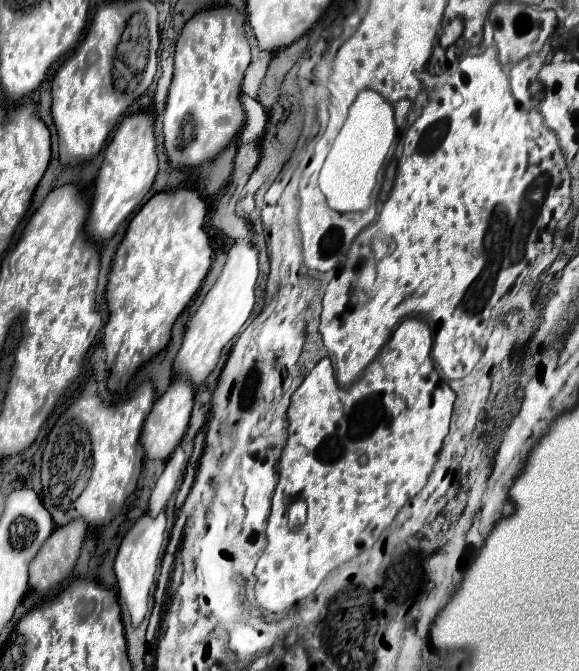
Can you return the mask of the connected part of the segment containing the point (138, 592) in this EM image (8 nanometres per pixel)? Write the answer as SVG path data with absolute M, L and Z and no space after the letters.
M165 512L157 518L149 518L147 514L141 516L133 528L125 534L117 558L115 558L115 576L117 576L117 586L119 586L119 598L121 602L127 604L131 612L133 626L139 626L147 614L147 602L149 602L149 592L155 584L155 574L159 570L159 560L163 550L164 539L166 537L167 518Z

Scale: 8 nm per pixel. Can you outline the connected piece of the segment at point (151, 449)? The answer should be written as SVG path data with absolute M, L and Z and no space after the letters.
M175 378L171 382L171 386L167 388L167 392L155 402L151 414L147 416L145 424L143 424L143 432L141 432L141 444L145 448L147 458L153 460L167 460L173 450L181 444L181 438L189 426L189 416L191 416L191 408L193 408L193 384L185 384L185 378Z

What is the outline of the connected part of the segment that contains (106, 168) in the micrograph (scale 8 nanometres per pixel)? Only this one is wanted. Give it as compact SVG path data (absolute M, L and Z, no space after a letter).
M147 112L127 116L117 128L111 144L105 150L105 160L95 178L91 212L87 218L87 232L95 240L111 240L119 226L129 218L129 214L141 204L145 194L157 174L157 154L155 154L155 134L153 118Z

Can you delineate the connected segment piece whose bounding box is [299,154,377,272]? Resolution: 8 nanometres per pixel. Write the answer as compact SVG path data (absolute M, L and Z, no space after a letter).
M315 154L315 158L307 166L307 170L303 172L303 178L299 184L299 194L301 194L299 226L301 226L301 234L303 234L303 254L305 254L307 268L327 272L327 270L335 268L345 258L355 236L375 220L377 206L373 204L367 212L351 212L351 214L339 214L339 212L331 210L327 206L325 196L321 194L321 190L317 186L317 174L319 174L321 162L323 162L323 154Z

